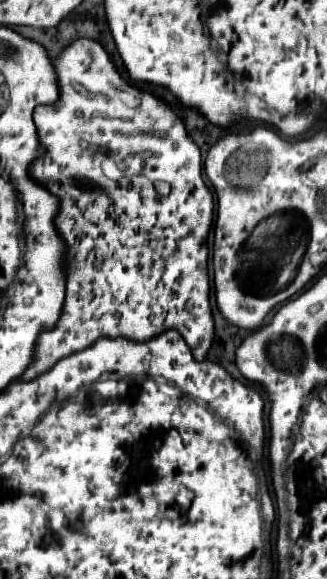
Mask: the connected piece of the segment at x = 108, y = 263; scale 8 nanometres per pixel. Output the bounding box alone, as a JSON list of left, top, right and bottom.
[21,38,213,380]

